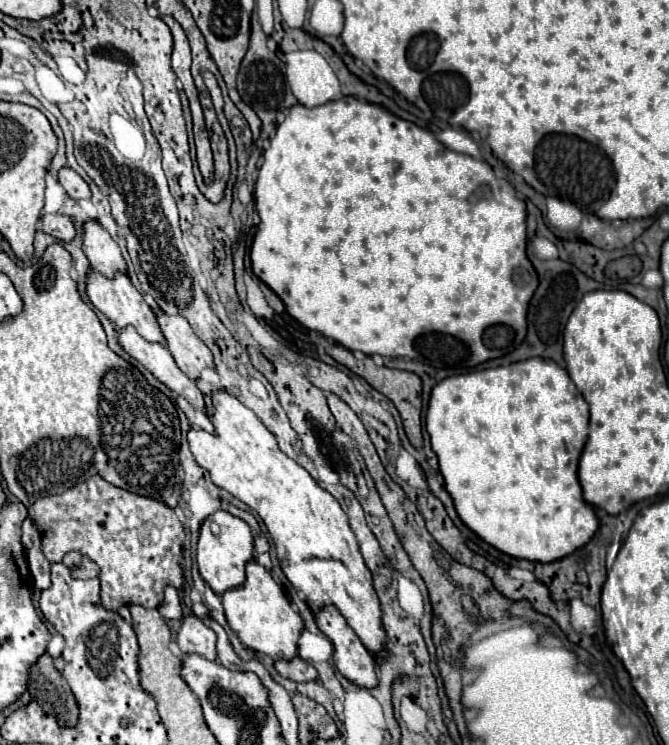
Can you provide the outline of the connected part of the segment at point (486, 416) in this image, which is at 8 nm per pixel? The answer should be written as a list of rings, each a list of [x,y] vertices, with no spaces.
[[[526,359],[526,361],[512,363],[508,367],[494,367],[494,369],[482,369],[482,371],[474,371],[474,373],[466,373],[466,375],[446,377],[432,389],[430,405],[428,405],[428,413],[426,413],[426,429],[430,433],[432,449],[438,455],[440,473],[444,475],[446,489],[454,499],[460,519],[478,537],[482,537],[486,543],[494,545],[498,551],[518,557],[518,559],[540,561],[540,563],[550,563],[550,561],[556,561],[556,559],[562,559],[562,557],[574,553],[576,549],[580,549],[582,545],[586,545],[592,539],[592,535],[596,533],[596,529],[600,525],[600,521],[596,517],[596,509],[594,509],[594,505],[584,501],[582,487],[578,481],[578,461],[580,461],[584,443],[588,439],[588,421],[590,421],[590,411],[588,411],[586,399],[572,383],[568,371],[562,369],[558,363],[554,363],[552,359]]]

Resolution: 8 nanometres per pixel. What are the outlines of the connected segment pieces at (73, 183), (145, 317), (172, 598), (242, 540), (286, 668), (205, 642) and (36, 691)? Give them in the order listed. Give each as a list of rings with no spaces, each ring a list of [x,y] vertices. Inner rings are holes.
[[[62,167],[60,173],[58,173],[58,179],[60,179],[60,185],[66,189],[66,193],[70,195],[70,199],[90,199],[90,187],[88,183],[70,167]]]
[[[92,271],[92,273],[88,275],[86,293],[88,293],[92,305],[94,305],[96,309],[100,309],[118,329],[124,329],[124,327],[132,325],[146,341],[166,345],[166,339],[164,339],[164,333],[162,333],[160,325],[158,325],[156,313],[154,313],[152,307],[144,301],[144,297],[140,295],[140,291],[130,283],[130,279],[128,279],[126,275],[116,275],[114,279],[106,279],[104,275],[98,275],[98,271]]]
[[[167,585],[164,590],[164,603],[158,607],[166,619],[182,619],[182,605],[178,590]]]
[[[218,511],[208,517],[200,527],[196,559],[202,579],[212,587],[214,593],[222,595],[228,589],[240,587],[246,581],[246,563],[254,559],[254,539],[248,523],[230,515],[228,511]],[[214,525],[218,531],[214,531]]]
[[[294,657],[292,661],[276,661],[276,671],[292,681],[314,681],[318,677],[316,669],[302,661],[300,657]]]
[[[188,615],[182,619],[182,629],[178,633],[178,645],[184,655],[200,655],[208,661],[216,659],[216,633],[202,623],[202,619]]]
[[[46,653],[30,669],[28,691],[32,699],[60,725],[74,727],[78,723],[78,705],[64,677],[56,671],[52,657]]]

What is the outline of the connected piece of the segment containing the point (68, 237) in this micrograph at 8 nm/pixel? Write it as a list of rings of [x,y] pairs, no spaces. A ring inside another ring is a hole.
[[[44,215],[40,229],[48,235],[54,235],[58,241],[72,241],[76,237],[74,221],[68,215]]]

